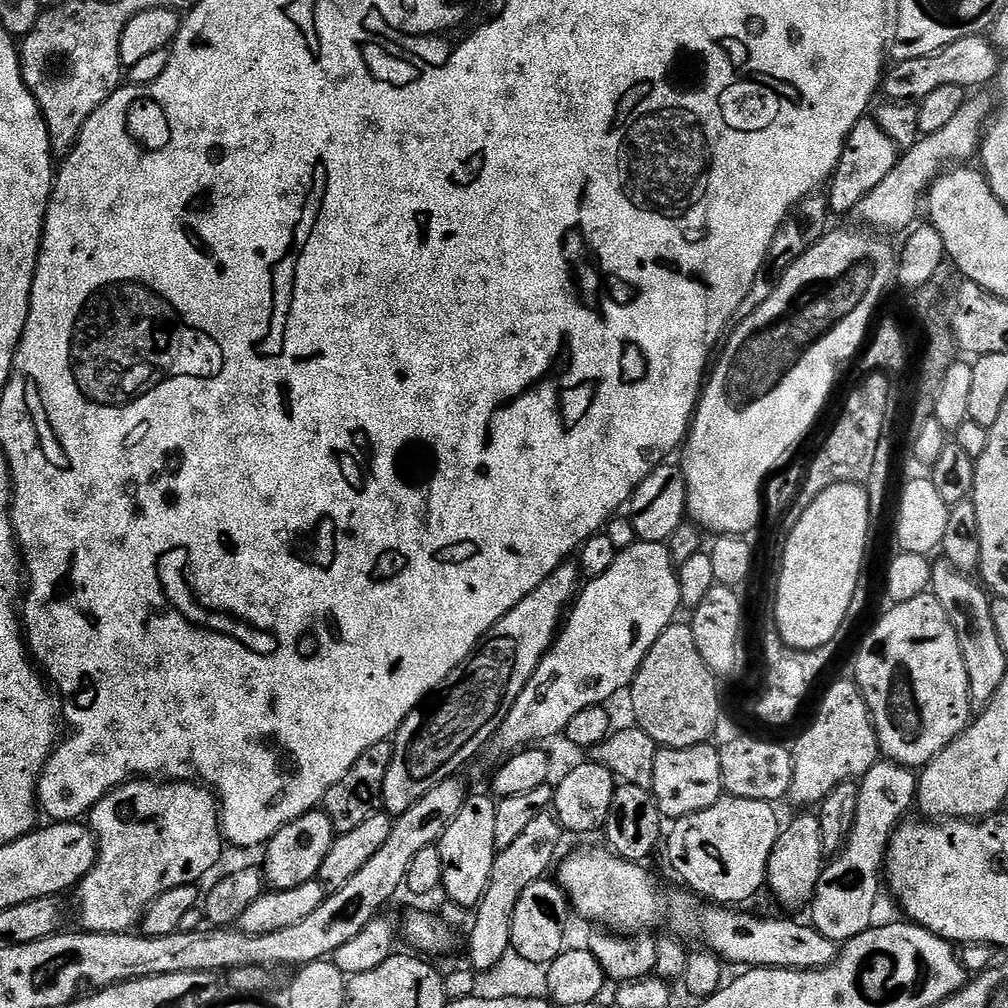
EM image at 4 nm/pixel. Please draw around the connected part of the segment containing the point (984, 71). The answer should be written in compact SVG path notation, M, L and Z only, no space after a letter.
M987 35L958 38L958 42L950 42L950 46L926 58L893 63L882 77L882 92L892 102L918 102L941 86L962 86L966 90L972 90L983 84L991 85L1000 71L1002 57L999 55L1001 53Z

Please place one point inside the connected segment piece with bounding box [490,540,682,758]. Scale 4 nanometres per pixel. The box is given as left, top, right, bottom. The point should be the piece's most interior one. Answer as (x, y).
(614, 620)

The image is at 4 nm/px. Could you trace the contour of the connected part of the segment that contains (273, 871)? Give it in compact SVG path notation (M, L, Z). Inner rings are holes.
M323 810L307 812L302 818L282 826L278 834L268 841L262 863L263 879L272 890L290 890L294 886L302 886L302 882L317 879L322 861L330 854L330 846L334 839L332 823Z

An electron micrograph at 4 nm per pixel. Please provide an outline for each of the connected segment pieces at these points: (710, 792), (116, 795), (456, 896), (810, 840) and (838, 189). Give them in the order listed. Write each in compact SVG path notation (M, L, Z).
M709 742L689 748L661 747L654 758L654 782L650 789L661 817L675 822L714 806L725 795L720 749Z
M133 778L113 788L92 807L90 827L96 838L96 865L74 892L81 929L135 929L146 909L166 890L195 885L219 862L226 841L220 830L218 801L207 787L184 783L188 782Z
M469 795L462 810L458 810L458 818L446 826L446 834L442 834L438 845L442 854L442 892L449 896L447 899L451 903L463 910L475 909L482 902L490 886L491 870L494 869L497 855L494 846L494 814L497 801L491 795L488 796Z
M819 815L796 816L781 827L778 842L774 842L768 863L767 891L772 891L773 898L784 908L807 909L812 903L812 895L816 892L820 871L825 863Z
M875 119L859 120L854 130L850 130L848 141L844 144L842 158L832 172L832 179L826 185L829 209L833 213L855 213L862 198L866 198L866 194L870 194L870 190L874 190L874 186L878 186L878 182L882 182L886 174L890 174L890 170L894 170L897 159L896 144L876 125Z

